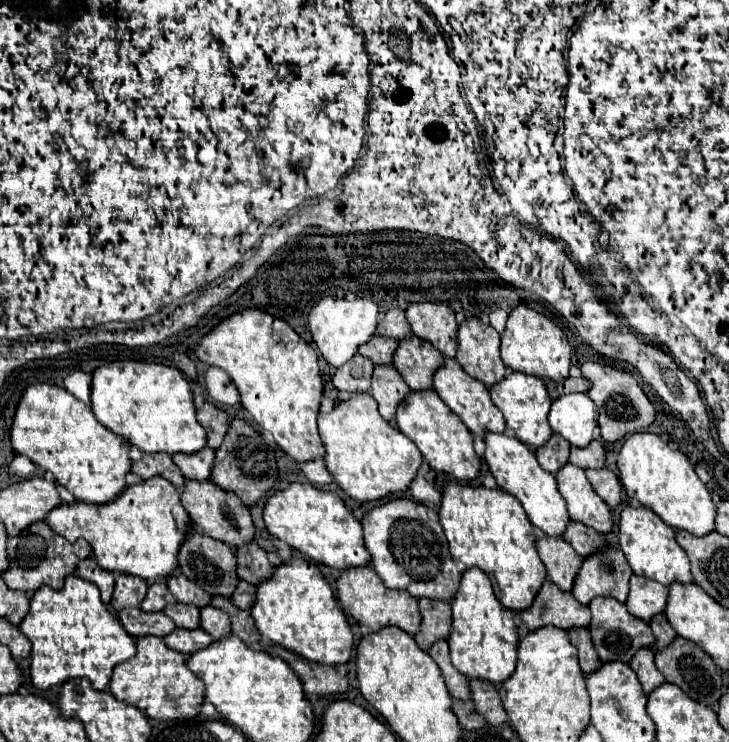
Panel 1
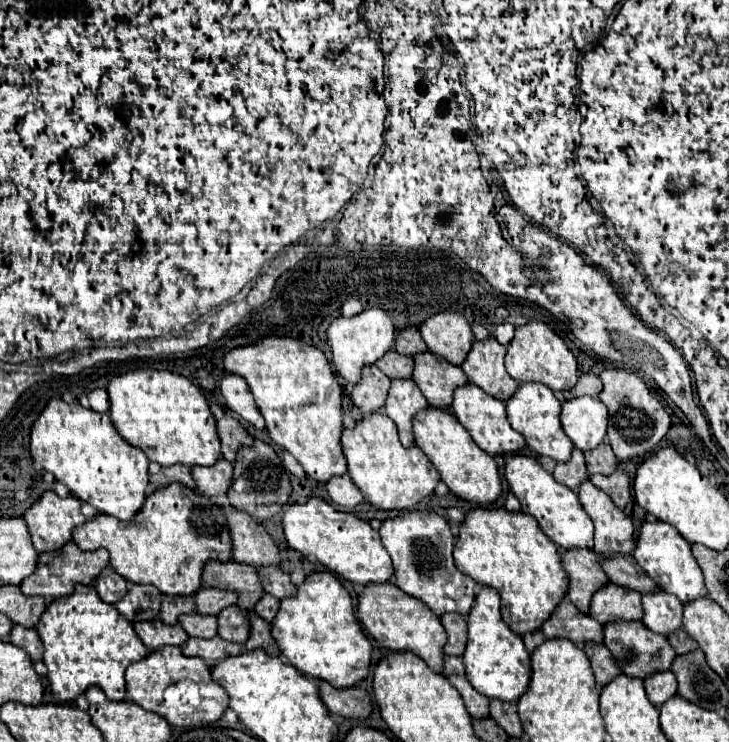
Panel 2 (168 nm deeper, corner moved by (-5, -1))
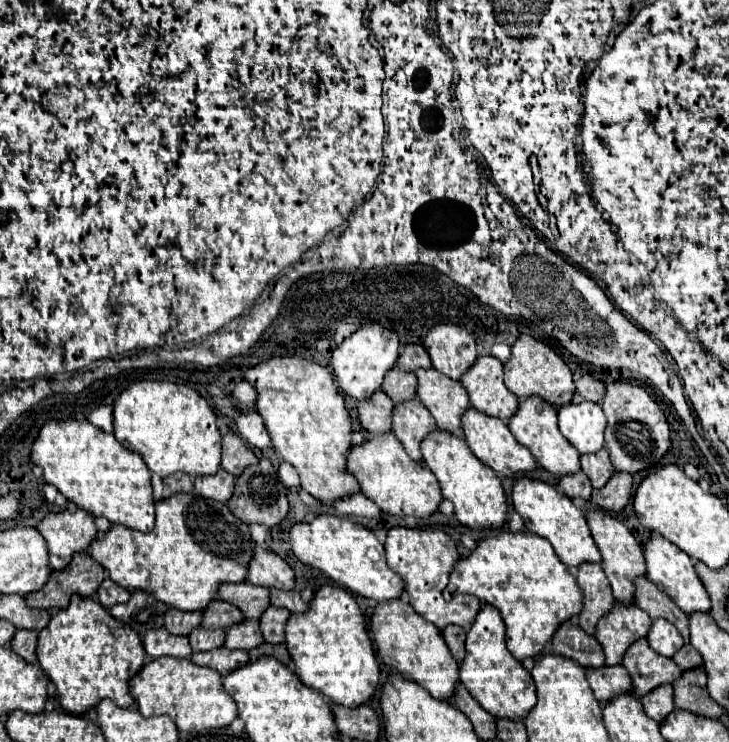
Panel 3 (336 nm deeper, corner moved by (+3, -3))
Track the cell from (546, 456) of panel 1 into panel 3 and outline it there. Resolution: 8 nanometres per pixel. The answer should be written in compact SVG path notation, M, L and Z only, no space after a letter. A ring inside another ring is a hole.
M581 471L581 473L575 473L575 475L561 477L559 489L561 489L567 497L577 499L577 501L579 501L579 499L589 501L589 499L591 499L591 491L593 491L591 481L589 481L589 477L587 477L583 471Z

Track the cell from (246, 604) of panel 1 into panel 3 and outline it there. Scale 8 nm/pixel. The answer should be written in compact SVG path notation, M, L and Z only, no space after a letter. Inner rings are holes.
M269 607L263 615L261 615L261 631L267 643L285 643L285 623L289 619L289 611L279 609L279 607Z

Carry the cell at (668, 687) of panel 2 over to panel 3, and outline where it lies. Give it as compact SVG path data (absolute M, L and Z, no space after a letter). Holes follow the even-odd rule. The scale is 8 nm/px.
M671 685L657 687L649 695L641 697L641 703L643 703L645 713L651 719L655 719L657 723L663 723L665 717L675 709L675 703L673 703L673 687Z

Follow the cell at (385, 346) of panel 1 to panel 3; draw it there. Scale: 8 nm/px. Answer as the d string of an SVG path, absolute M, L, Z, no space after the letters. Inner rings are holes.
M393 367L383 381L383 391L395 403L405 403L405 401L413 399L417 393L417 377L415 377L415 373L405 373L405 371Z

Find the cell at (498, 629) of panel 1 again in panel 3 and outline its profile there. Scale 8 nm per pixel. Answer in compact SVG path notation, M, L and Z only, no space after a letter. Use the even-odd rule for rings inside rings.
M483 605L473 627L467 633L467 655L461 663L461 683L471 697L497 719L525 719L537 703L537 691L531 673L507 651L505 623L493 605Z

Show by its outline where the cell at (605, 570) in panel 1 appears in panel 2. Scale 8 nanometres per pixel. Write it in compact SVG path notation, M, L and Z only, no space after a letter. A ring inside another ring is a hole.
M607 583L601 587L597 593L591 597L591 607L589 613L595 621L609 623L617 619L641 619L641 593L635 589L625 589L613 583Z

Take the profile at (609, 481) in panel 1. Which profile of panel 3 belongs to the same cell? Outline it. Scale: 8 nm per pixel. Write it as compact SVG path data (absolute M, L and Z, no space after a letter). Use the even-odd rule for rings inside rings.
M615 473L609 483L601 489L593 491L591 503L605 511L623 511L623 507L629 503L633 487L633 477L629 473Z

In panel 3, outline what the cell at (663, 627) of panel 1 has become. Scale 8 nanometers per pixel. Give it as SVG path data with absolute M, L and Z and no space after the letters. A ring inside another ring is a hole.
M683 645L683 647L675 653L673 661L675 661L683 671L691 671L693 667L701 667L701 665L703 665L701 655L699 655L691 645Z

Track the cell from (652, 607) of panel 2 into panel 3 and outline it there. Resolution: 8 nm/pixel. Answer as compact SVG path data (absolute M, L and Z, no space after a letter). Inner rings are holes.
M665 619L653 621L649 635L647 635L647 641L653 647L653 651L657 651L659 655L665 655L669 659L675 655L677 649L683 647L683 639L681 639L679 631L673 627L673 623L669 623Z

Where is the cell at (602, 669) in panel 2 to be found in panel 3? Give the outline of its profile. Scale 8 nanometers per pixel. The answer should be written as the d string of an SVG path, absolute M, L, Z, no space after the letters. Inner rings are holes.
M621 665L587 669L587 681L601 703L607 703L623 693L633 693L633 681L629 679L629 673Z

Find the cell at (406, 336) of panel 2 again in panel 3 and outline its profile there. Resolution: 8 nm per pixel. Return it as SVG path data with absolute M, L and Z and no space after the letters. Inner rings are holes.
M407 345L397 361L397 367L401 371L417 371L417 369L429 369L431 359L427 351L421 345Z

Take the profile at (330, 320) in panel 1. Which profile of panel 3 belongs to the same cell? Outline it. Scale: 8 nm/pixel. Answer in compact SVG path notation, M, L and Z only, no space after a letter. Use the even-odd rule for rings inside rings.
M367 323L359 331L355 331L349 339L345 339L335 351L333 351L333 373L337 377L339 387L343 393L357 401L369 401L375 391L381 389L381 383L385 379L385 373L393 369L399 357L399 337L395 331L389 331L377 323Z

